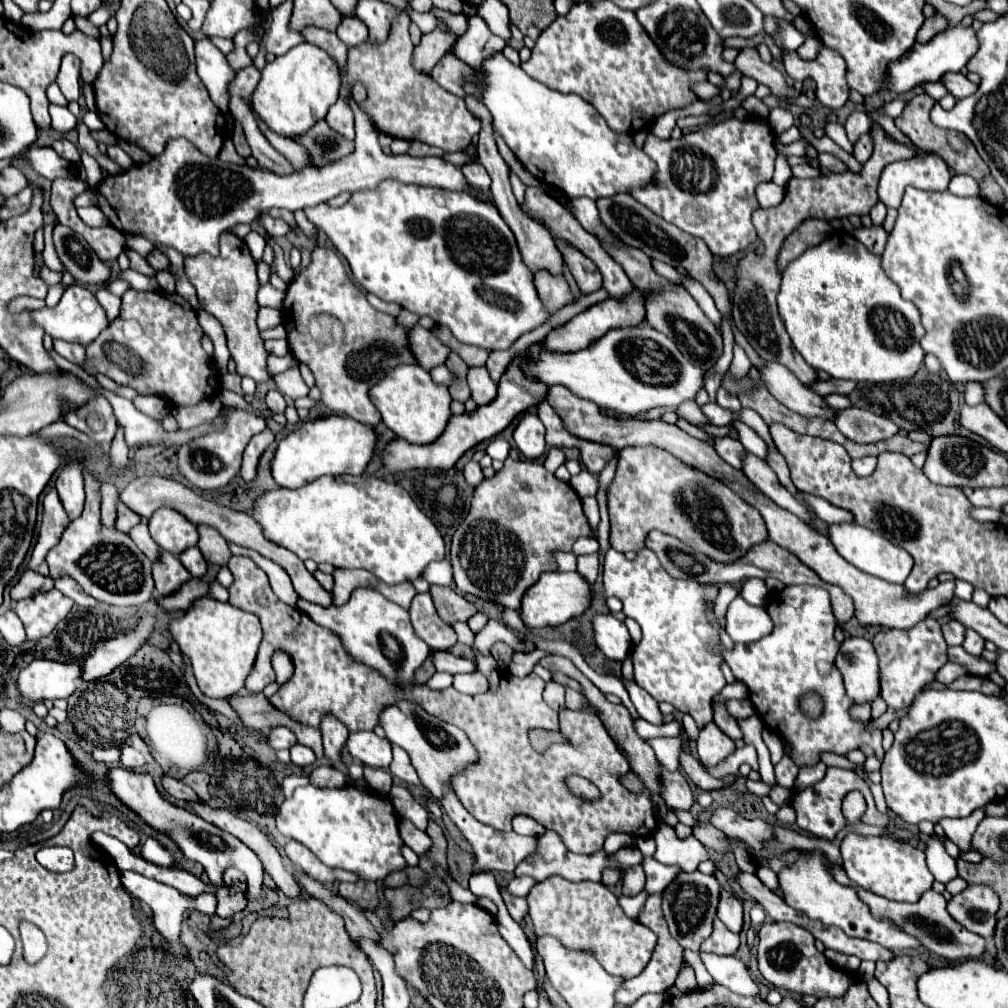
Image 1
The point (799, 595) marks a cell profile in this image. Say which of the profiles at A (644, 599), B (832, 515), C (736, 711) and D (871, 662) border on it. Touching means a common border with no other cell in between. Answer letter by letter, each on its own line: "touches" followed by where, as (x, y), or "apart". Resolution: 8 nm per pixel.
A: touches (713, 651)
B: apart
C: touches (753, 705)
D: touches (842, 676)

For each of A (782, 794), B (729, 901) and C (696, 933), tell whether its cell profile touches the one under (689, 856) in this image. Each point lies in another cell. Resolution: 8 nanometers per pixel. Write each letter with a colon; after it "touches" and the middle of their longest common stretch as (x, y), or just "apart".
A: apart
B: apart
C: touches (688, 871)

